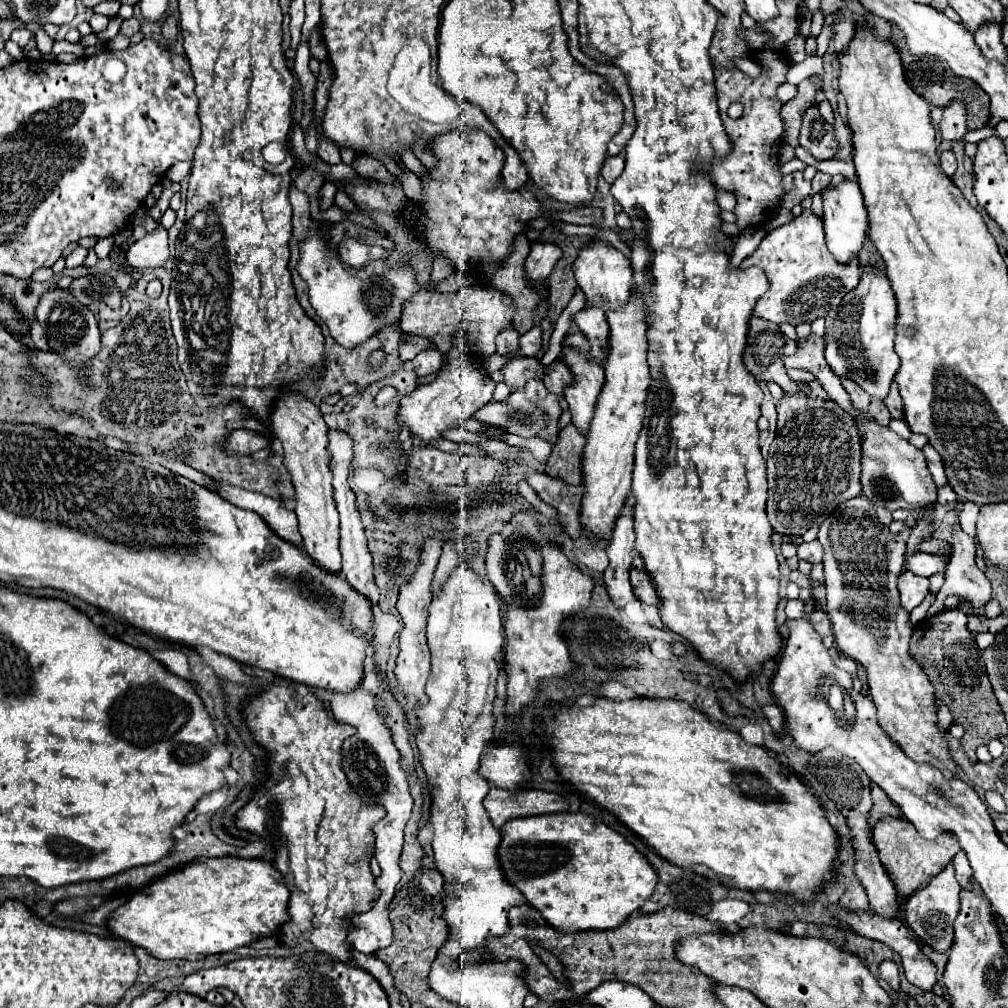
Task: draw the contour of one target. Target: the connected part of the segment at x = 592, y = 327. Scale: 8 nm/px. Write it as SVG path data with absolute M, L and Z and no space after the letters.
M588 304L572 320L574 323L572 323L567 334L577 332L580 328L592 344L590 356L604 362L606 354L608 354L608 332L610 332L604 310L598 310L598 306Z

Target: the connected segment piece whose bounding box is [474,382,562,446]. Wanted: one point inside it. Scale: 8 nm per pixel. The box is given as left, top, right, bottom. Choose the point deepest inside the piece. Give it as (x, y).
(533, 411)

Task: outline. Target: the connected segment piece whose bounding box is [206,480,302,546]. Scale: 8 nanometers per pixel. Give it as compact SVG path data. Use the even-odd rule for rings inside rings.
M214 480L214 484L210 484L206 488L210 488L212 492L218 492L224 500L232 502L234 506L256 512L258 516L264 518L264 522L270 526L270 530L274 534L280 534L282 540L286 540L294 546L302 546L302 536L298 532L296 514L294 514L294 510L288 510L284 502L268 498L258 492L238 488L234 484L228 484L222 480Z

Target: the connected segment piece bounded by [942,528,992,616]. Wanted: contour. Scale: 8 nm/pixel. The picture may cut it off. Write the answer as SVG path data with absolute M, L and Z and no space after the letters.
M960 528L954 532L952 560L944 572L944 594L958 594L972 606L972 614L982 614L984 606L992 600L992 586L982 570L978 570L974 554L974 538L964 534Z

